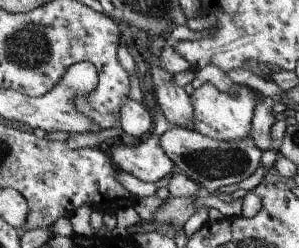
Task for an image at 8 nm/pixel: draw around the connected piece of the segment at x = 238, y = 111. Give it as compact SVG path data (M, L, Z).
M205 81L202 84L196 82L195 90L190 95L194 112L192 124L195 131L220 141L249 137L257 93L251 87L239 83L233 83L232 88L238 89L237 98L219 91L211 82Z

